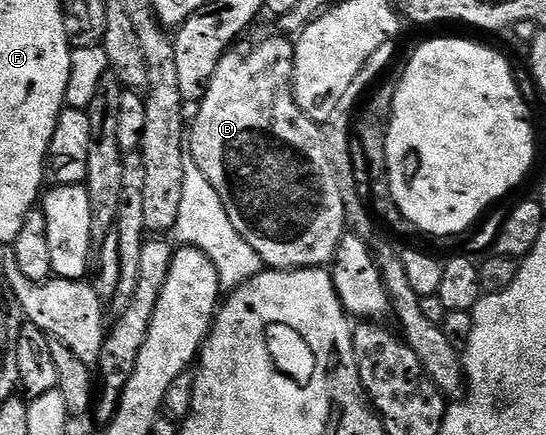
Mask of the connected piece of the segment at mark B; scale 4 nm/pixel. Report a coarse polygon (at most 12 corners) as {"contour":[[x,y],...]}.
{"contour":[[286,36],[217,63],[189,156],[269,269],[348,232]]}

